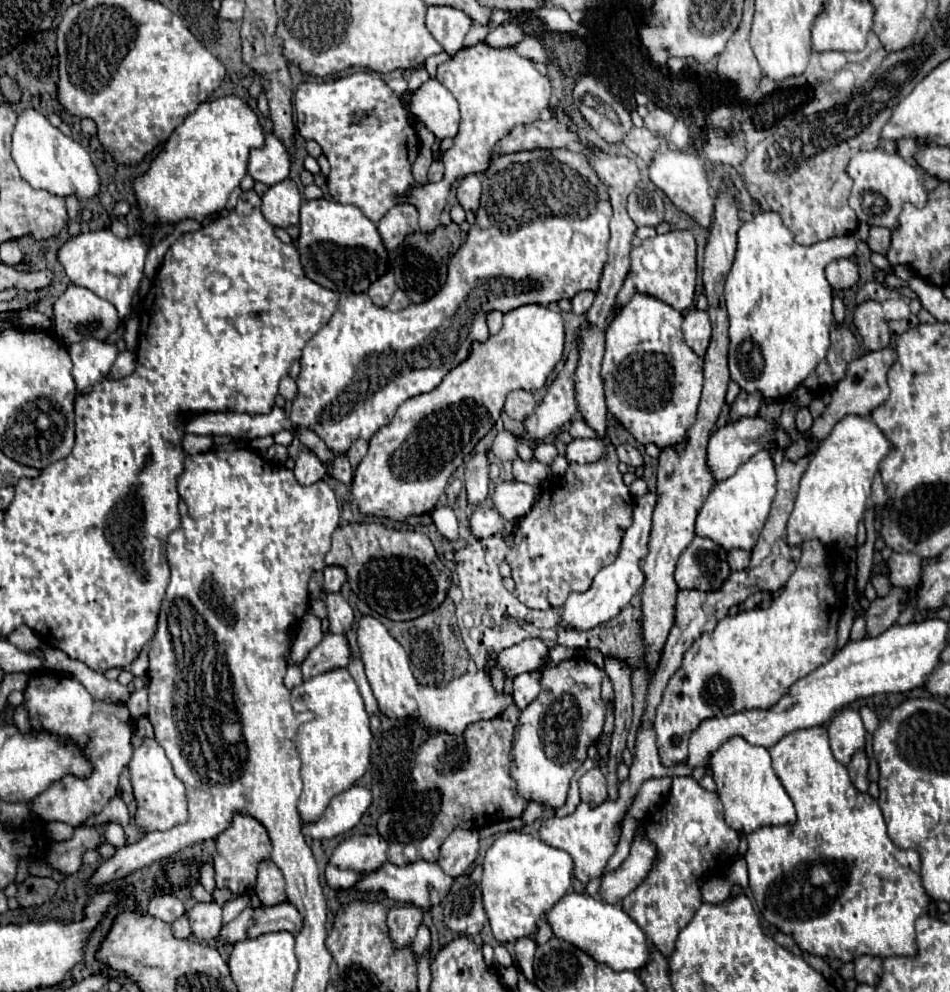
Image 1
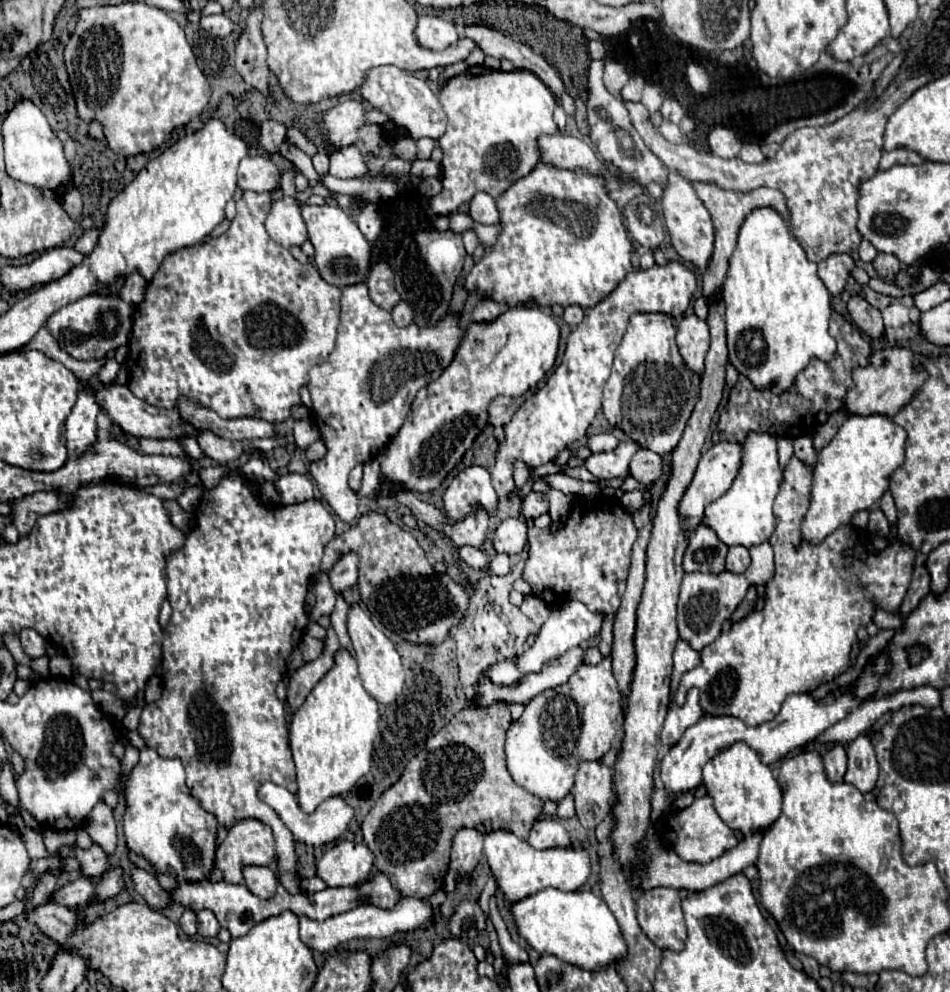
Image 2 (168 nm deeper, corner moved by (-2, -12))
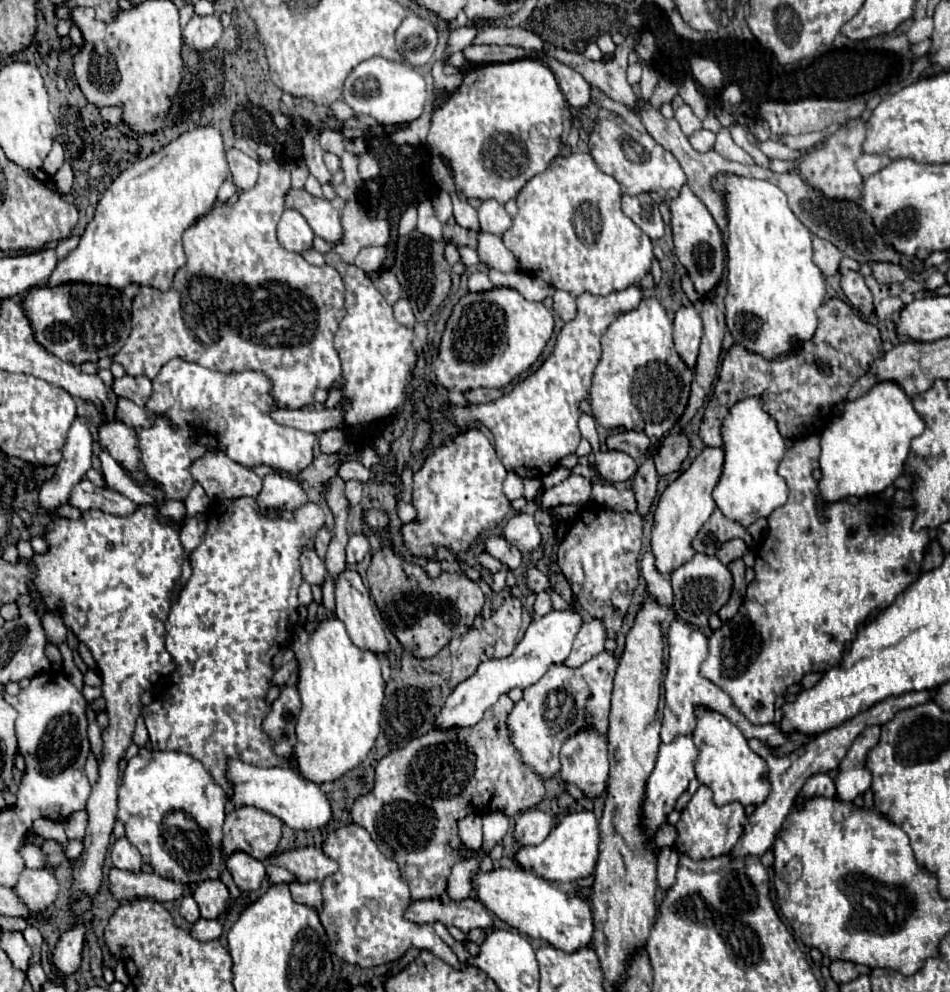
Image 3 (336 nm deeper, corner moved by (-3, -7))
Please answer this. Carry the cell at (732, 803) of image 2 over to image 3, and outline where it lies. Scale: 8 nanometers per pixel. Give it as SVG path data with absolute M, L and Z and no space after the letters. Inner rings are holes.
M696 708L696 716L698 716L698 724L694 730L694 742L700 748L700 756L696 762L696 778L700 780L700 784L708 786L714 792L714 804L716 806L724 806L730 802L740 802L742 806L758 806L762 804L762 800L766 800L766 792L770 792L770 780L766 780L766 760L760 758L750 746L748 740L742 736L742 732L722 714L718 712L710 712L710 710L702 710Z

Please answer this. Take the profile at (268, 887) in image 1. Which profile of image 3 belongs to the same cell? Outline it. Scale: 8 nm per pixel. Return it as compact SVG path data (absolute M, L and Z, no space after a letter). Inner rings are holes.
M234 852L226 860L226 866L242 892L256 892L266 878L266 864L244 852Z

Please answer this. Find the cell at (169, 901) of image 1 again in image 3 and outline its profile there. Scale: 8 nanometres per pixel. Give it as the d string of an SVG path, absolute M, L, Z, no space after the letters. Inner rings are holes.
M126 838L116 840L116 844L110 852L110 858L116 868L128 870L128 872L142 872L142 862L140 862L142 856Z

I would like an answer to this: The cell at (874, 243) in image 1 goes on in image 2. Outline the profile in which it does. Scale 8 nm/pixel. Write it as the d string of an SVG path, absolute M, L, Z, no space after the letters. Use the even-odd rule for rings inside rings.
M879 253L873 259L873 267L875 267L875 271L877 271L879 277L885 277L889 281L893 281L895 275L901 271L901 263L897 261L897 257L887 255L887 253Z

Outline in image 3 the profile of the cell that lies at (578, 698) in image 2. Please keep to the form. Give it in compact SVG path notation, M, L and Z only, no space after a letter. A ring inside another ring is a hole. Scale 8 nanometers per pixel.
M600 652L580 668L566 668L562 664L552 666L536 684L524 688L524 698L514 706L508 716L510 742L520 752L520 760L538 772L542 780L550 780L560 770L560 746L590 724L598 728L602 736L608 734L608 714L610 714L610 696L614 684L614 672L618 660Z

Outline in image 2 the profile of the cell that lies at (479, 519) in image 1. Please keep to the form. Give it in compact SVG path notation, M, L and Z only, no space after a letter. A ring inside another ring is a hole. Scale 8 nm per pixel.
M513 517L505 519L497 527L491 541L497 553L507 553L507 555L521 553L527 545L527 523L523 519L513 519Z

